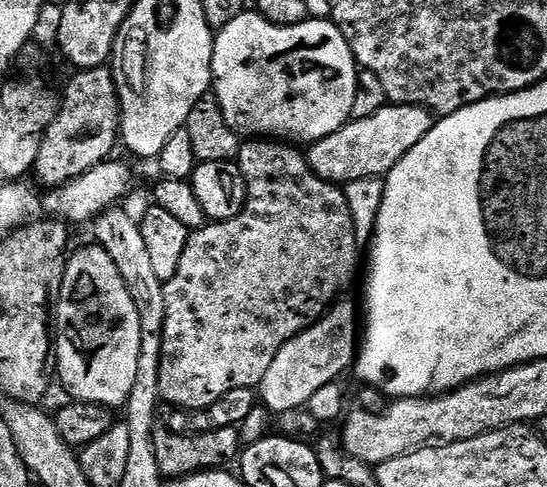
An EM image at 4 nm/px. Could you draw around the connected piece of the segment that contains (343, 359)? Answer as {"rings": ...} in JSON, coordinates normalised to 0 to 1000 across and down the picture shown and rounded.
{"rings":[[[612,622],[609,630],[589,643],[567,671],[541,686],[497,735],[497,752],[490,752],[490,768],[483,768],[475,791],[475,821],[501,846],[537,846],[543,838],[558,840],[567,828],[570,809],[585,801],[585,793],[600,793],[620,778],[618,770],[651,739],[651,696],[658,686],[658,665],[647,659],[647,632],[640,624]]]}

